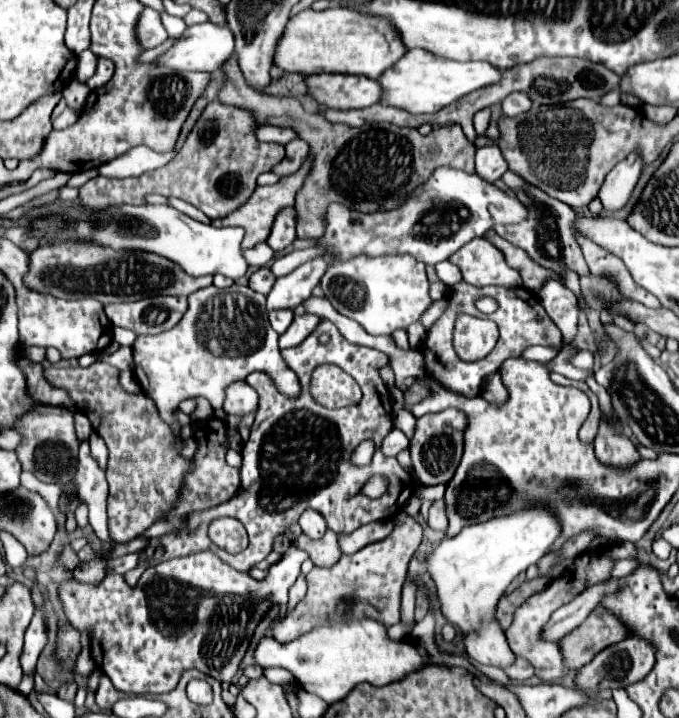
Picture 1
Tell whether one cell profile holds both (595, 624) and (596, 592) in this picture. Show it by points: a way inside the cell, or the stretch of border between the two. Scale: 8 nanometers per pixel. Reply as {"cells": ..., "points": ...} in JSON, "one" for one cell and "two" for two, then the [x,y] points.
{"cells":"two","points":[[558,641],[564,635],[568,635],[576,627],[579,627],[583,620],[587,619],[590,611],[599,606]]}

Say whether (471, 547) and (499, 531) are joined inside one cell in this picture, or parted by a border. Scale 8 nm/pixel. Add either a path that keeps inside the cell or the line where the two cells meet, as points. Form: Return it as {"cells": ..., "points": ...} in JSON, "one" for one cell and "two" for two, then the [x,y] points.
{"cells":"one","points":[[485,544]]}

